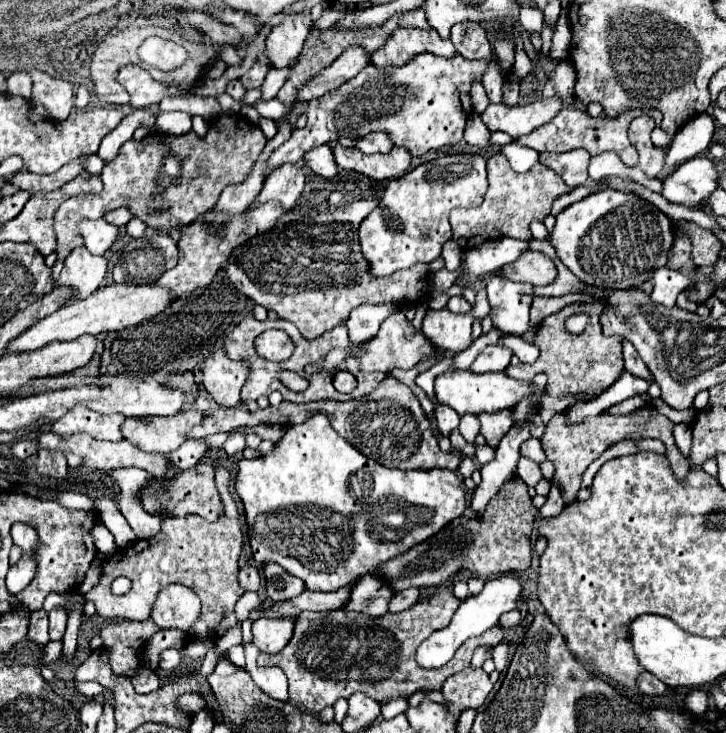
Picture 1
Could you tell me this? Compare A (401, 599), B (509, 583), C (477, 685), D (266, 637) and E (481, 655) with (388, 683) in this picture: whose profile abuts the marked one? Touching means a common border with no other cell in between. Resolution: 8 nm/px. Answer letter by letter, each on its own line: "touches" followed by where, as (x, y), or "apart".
A: touches (405, 609)
B: touches (456, 650)
C: touches (451, 675)
D: touches (285, 645)
E: touches (477, 647)

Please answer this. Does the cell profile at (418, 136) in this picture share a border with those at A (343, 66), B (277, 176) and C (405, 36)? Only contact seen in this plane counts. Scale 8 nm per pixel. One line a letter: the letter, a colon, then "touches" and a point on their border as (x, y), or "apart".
A: touches (339, 85)
B: touches (278, 167)
C: touches (411, 59)

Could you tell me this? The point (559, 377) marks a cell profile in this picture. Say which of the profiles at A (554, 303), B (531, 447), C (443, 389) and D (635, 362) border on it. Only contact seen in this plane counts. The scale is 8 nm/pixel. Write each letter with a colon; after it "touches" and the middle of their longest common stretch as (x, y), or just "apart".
A: touches (564, 307)
B: apart
C: touches (516, 378)
D: touches (622, 355)

